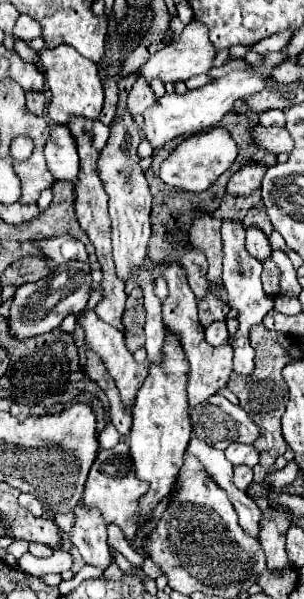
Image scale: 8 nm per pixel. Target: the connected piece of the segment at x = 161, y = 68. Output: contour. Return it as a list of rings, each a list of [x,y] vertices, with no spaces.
[[[193,19],[193,21],[183,29],[179,41],[173,43],[173,45],[163,47],[163,51],[155,53],[155,55],[139,69],[139,73],[141,73],[147,81],[155,79],[155,77],[163,79],[165,83],[167,83],[167,81],[177,81],[177,79],[187,81],[189,77],[207,73],[207,71],[213,67],[215,55],[217,55],[217,51],[213,49],[213,43],[209,41],[209,33],[207,33],[205,25],[201,25],[199,21]]]

